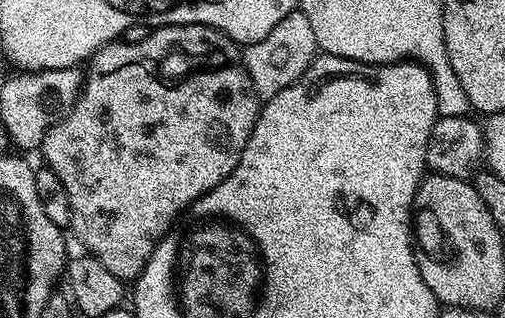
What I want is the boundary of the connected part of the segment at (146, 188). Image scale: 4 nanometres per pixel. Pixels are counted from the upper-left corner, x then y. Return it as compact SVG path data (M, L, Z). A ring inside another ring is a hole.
M203 24L158 26L151 30L149 36L138 42L114 40L93 55L85 70L85 87L81 89L77 103L71 108L68 116L61 122L56 122L41 141L39 154L45 157L44 165L53 170L55 176L59 176L59 184L67 188L67 200L73 213L71 230L77 233L78 240L89 249L86 251L92 257L98 258L103 268L107 268L107 272L111 272L117 278L135 280L139 277L151 252L169 233L171 227L178 221L179 215L188 210L196 198L202 198L208 190L215 189L239 164L241 153L244 152L247 140L257 123L259 99L244 65L240 61L233 62L232 56L229 55L236 50L238 53L238 43L230 40L222 30Z

